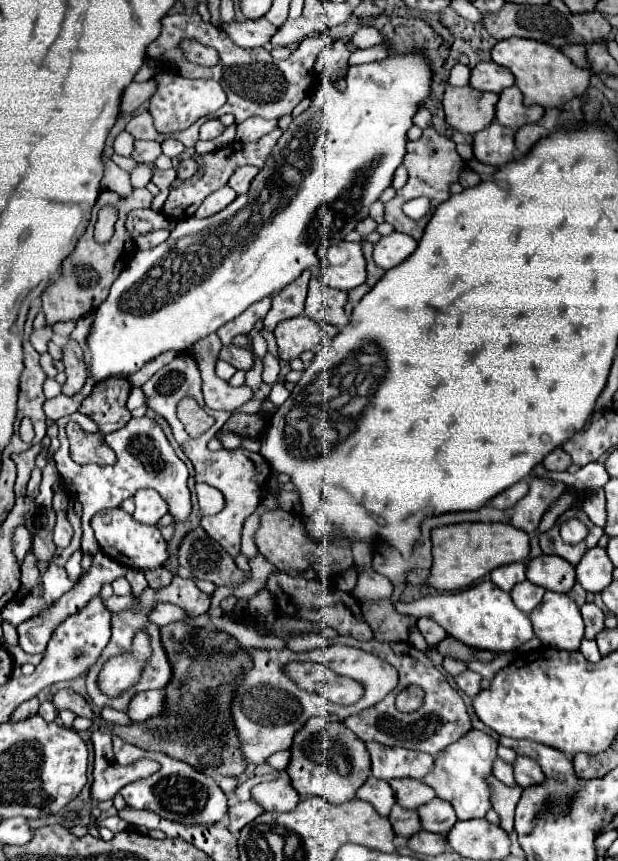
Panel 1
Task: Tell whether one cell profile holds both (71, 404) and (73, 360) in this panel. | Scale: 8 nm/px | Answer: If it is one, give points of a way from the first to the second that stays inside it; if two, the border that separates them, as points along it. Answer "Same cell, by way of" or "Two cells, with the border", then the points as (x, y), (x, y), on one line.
Two cells, with the border (63, 394), (68, 396), (78, 395), (83, 390), (86, 379), (89, 375)

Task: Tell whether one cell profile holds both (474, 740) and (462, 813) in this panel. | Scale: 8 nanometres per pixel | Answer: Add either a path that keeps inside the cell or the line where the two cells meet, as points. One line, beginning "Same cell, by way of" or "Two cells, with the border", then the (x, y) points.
Same cell, by way of (457, 796)

